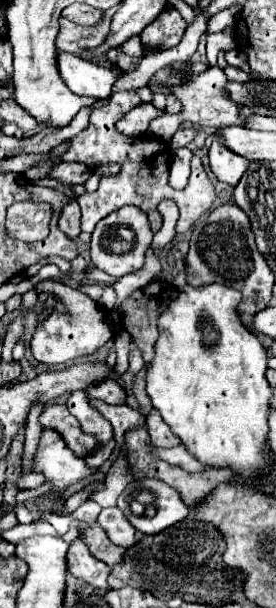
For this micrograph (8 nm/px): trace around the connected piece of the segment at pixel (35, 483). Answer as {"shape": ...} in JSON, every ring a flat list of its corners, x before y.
{"shape":[[30,473,23,478,23,475,20,475,16,485,18,489,26,490,26,489,36,489,42,485,44,482,44,476,41,473]]}

